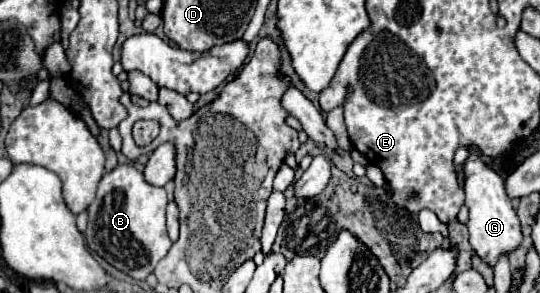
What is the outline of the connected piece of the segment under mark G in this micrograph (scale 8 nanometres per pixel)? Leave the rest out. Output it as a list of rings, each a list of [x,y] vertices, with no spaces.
[[[470,147],[470,157],[464,161],[464,191],[466,191],[466,205],[470,209],[468,217],[468,231],[470,231],[470,245],[476,251],[476,255],[490,267],[496,265],[496,261],[502,255],[510,255],[514,249],[522,243],[522,229],[520,221],[516,217],[516,211],[512,209],[512,203],[504,191],[504,179],[486,167],[478,159],[480,151],[476,147]]]

